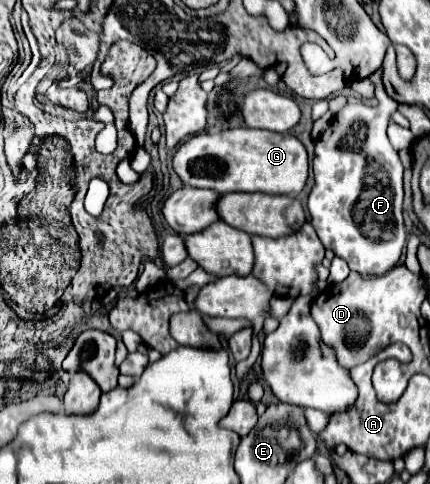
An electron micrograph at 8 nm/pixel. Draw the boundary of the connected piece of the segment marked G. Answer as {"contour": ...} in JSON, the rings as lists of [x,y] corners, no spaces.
{"contour":[[[248,127],[222,133],[198,133],[176,147],[172,169],[184,185],[212,189],[216,193],[262,191],[270,195],[298,195],[308,179],[308,155],[292,135],[256,131]]]}

